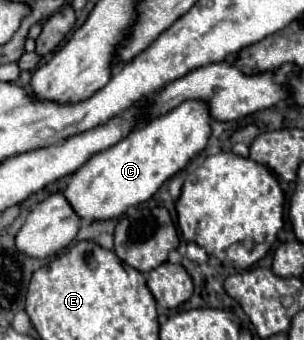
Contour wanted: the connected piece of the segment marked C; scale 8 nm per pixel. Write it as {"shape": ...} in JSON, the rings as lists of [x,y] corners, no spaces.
{"shape":[[[196,100],[182,102],[168,114],[132,130],[132,134],[122,138],[116,146],[92,156],[88,164],[72,174],[62,194],[80,220],[104,222],[118,218],[128,208],[152,198],[168,178],[180,172],[206,146],[208,136],[208,108]]]}

